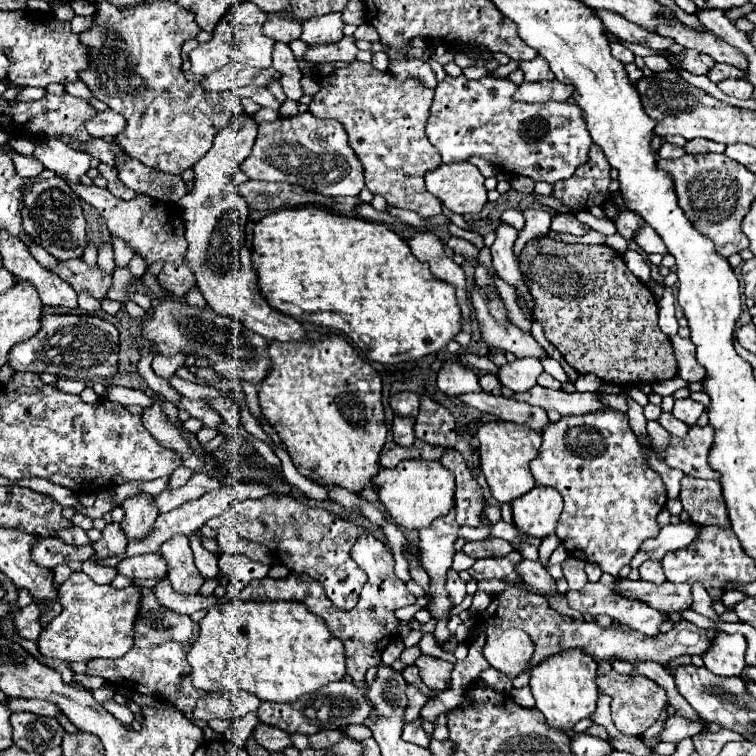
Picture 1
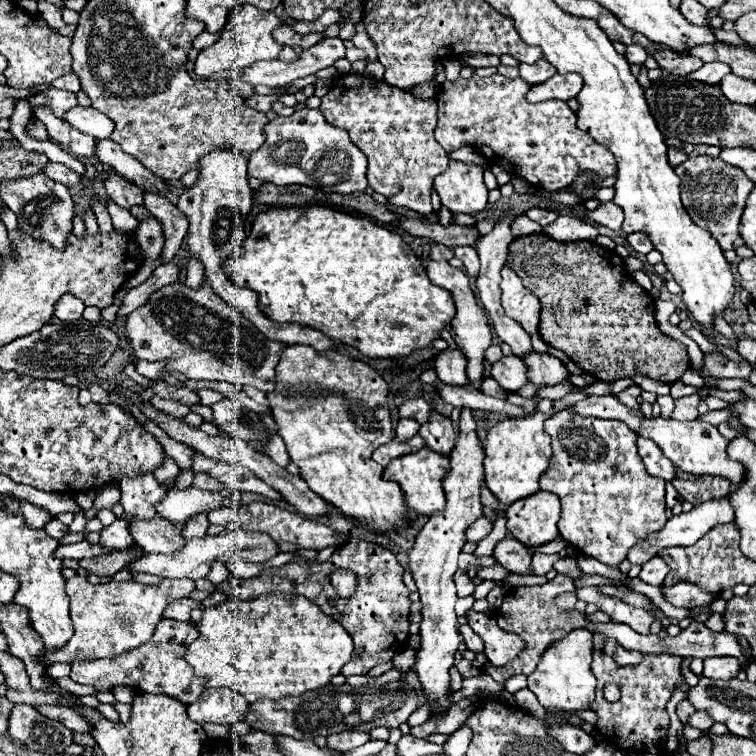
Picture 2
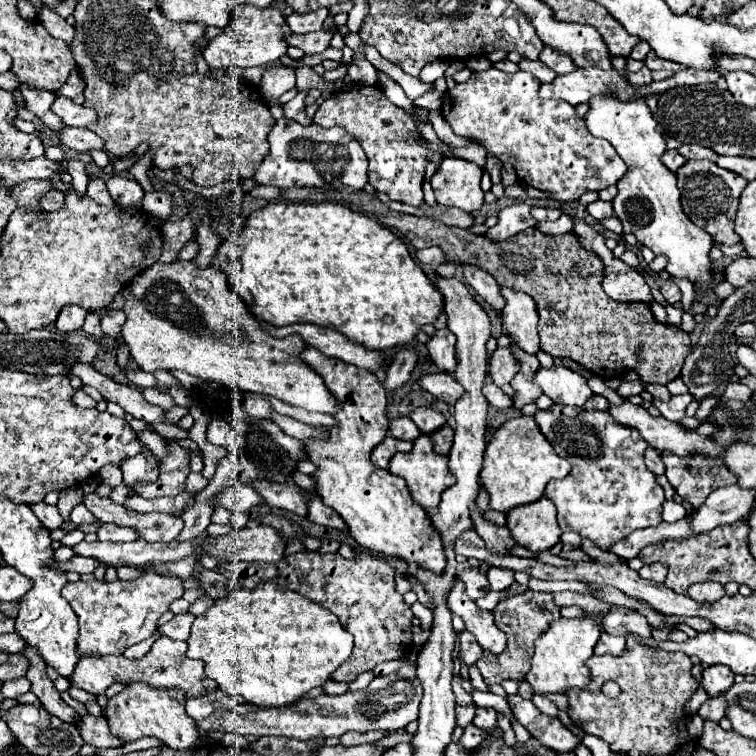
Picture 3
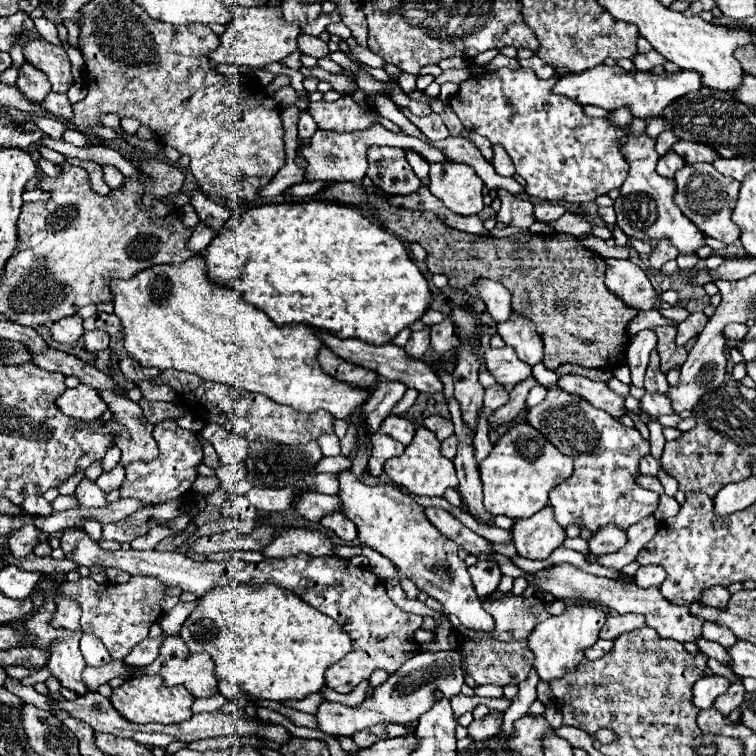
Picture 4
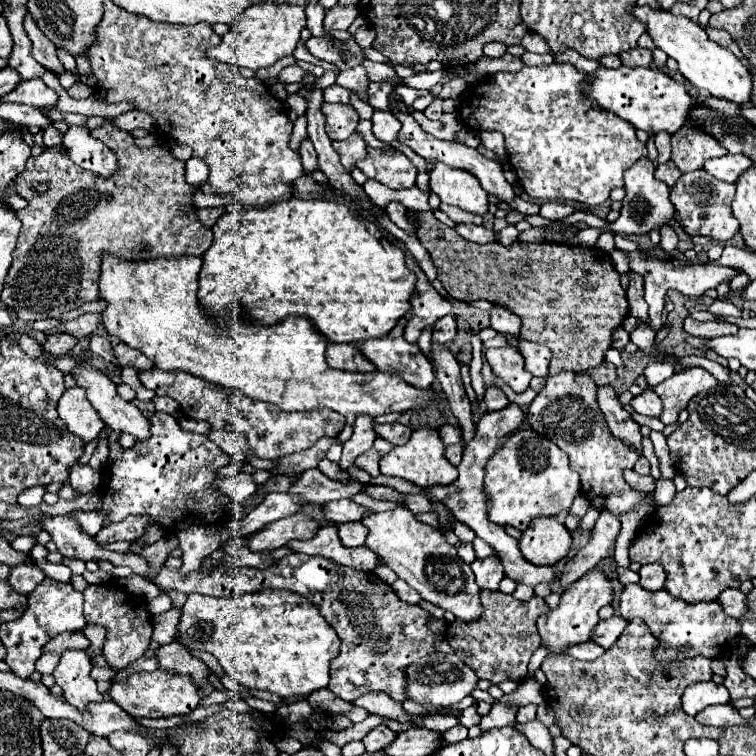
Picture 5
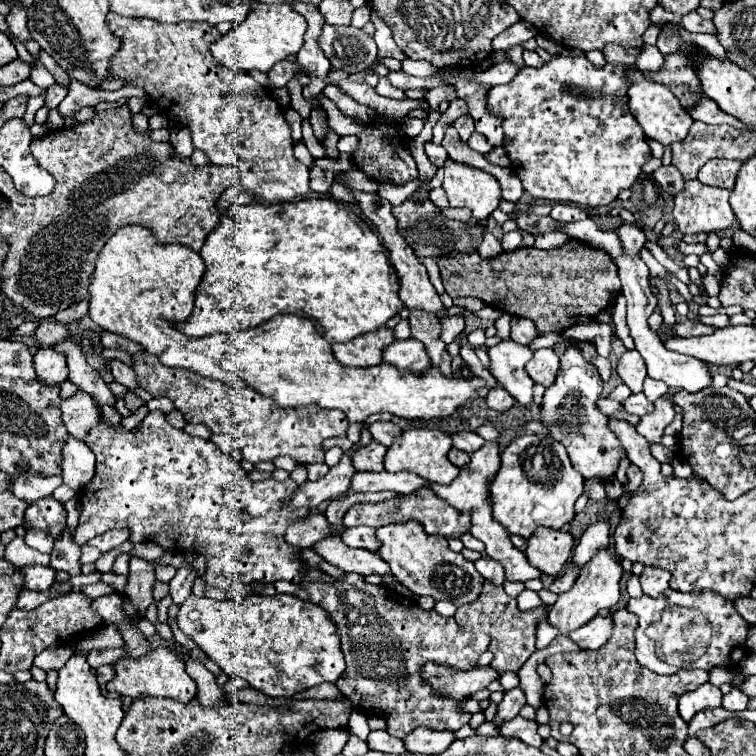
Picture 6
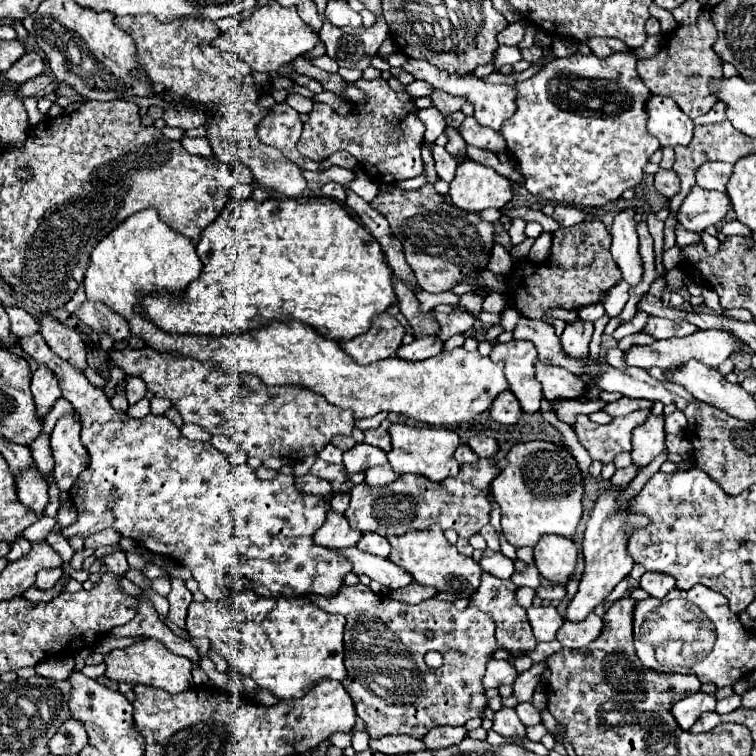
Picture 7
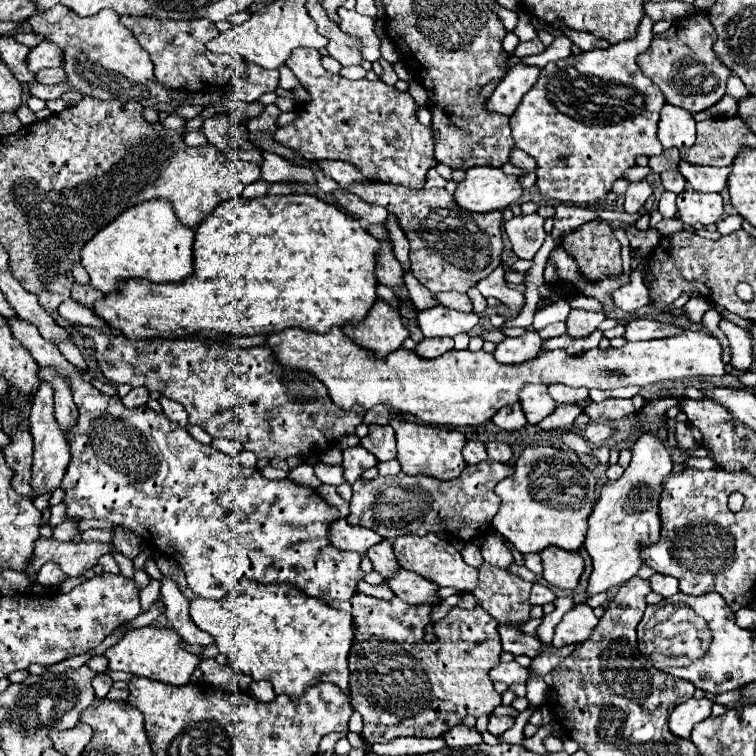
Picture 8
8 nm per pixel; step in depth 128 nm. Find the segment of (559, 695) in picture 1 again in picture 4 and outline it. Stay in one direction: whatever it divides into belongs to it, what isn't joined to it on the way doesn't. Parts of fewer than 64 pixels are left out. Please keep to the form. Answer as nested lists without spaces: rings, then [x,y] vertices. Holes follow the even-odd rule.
[[[568,606],[562,616],[550,616],[542,624],[538,624],[528,638],[528,648],[534,654],[534,670],[538,672],[540,680],[552,682],[564,678],[564,674],[568,672],[574,672],[586,658],[584,650],[598,640],[604,620],[606,614],[594,606]]]

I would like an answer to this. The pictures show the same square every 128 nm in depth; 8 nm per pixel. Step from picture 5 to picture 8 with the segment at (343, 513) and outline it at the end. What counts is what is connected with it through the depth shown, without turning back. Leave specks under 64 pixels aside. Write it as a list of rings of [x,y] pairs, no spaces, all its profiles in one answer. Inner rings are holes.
[[[484,460],[476,466],[466,466],[456,480],[440,482],[430,476],[408,476],[404,472],[396,476],[378,476],[374,480],[356,480],[350,500],[350,524],[358,524],[378,532],[386,540],[394,540],[402,534],[422,532],[448,532],[460,540],[472,540],[484,536],[492,528],[492,518],[498,512],[500,498],[494,494],[494,486],[510,476],[514,468],[494,460]]]

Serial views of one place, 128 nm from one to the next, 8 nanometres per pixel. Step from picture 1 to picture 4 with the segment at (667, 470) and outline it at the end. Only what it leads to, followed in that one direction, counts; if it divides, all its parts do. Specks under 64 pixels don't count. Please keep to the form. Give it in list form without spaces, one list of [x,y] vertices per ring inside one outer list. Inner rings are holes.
[[[642,330],[638,332],[626,350],[626,364],[632,370],[632,384],[636,388],[642,388],[644,384],[644,372],[648,368],[648,358],[652,348],[656,346],[656,334],[652,330]],[[648,454],[648,456],[644,456],[644,458],[640,460],[640,472],[642,472],[642,474],[656,476],[658,470],[660,470],[660,464],[658,464],[658,460],[656,460],[652,454]]]

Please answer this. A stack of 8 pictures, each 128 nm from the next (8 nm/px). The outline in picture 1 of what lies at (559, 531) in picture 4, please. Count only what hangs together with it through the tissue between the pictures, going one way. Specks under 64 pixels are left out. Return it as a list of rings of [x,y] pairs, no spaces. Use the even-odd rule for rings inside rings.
[[[534,486],[520,500],[512,502],[514,526],[518,532],[544,538],[554,532],[562,504],[562,496],[554,488]]]

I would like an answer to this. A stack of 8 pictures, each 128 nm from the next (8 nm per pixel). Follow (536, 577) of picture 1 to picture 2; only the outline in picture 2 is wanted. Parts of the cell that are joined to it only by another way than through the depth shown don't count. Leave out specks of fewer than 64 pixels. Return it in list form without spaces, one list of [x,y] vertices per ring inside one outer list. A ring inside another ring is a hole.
[[[512,536],[496,544],[494,558],[512,574],[532,574],[532,552]]]

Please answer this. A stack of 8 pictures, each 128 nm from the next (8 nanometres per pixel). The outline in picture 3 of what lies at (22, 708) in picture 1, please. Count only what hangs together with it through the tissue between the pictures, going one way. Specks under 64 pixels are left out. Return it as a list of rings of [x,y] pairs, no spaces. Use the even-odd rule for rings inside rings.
[[[84,716],[84,720],[80,720],[80,728],[78,728],[80,736],[84,738],[86,744],[92,744],[96,748],[116,748],[120,746],[118,738],[114,738],[108,730],[108,722],[104,716]]]

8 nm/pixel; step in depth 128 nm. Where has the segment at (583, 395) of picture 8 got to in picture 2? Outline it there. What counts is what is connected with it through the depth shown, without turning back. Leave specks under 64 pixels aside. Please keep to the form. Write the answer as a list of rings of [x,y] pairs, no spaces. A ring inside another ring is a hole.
[[[508,254],[508,260],[502,268],[502,306],[508,316],[512,316],[516,322],[522,324],[522,328],[528,334],[538,332],[538,320],[540,320],[540,302],[538,298],[528,292],[522,286],[522,280],[512,270],[512,258]]]

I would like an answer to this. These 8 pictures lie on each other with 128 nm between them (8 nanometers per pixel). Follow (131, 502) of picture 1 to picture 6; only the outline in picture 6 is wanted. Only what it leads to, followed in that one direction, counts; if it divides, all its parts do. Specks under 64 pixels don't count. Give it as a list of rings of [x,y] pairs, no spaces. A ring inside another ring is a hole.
[[[66,340],[54,348],[62,354],[66,354],[70,382],[74,382],[80,390],[88,392],[90,396],[94,396],[98,406],[114,406],[116,404],[116,396],[112,394],[108,384],[102,380],[102,376],[94,368],[88,366],[82,350],[72,340]]]

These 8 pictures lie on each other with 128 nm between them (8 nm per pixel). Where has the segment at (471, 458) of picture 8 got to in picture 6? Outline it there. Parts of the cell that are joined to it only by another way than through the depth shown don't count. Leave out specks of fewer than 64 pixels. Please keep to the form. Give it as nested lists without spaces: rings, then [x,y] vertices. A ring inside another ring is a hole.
[[[452,448],[452,450],[448,452],[448,460],[450,460],[454,466],[462,468],[464,464],[468,464],[468,460],[470,460],[470,454],[466,454],[466,452],[458,450],[458,448]]]

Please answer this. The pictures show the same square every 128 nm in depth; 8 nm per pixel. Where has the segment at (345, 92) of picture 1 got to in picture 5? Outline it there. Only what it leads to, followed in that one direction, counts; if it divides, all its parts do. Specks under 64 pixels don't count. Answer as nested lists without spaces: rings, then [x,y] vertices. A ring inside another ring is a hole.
[[[322,104],[322,114],[326,118],[326,134],[332,140],[344,140],[356,130],[358,114],[348,108],[348,104]],[[372,150],[366,158],[366,164],[358,164],[358,168],[378,182],[382,182],[388,188],[400,190],[400,188],[412,188],[416,184],[416,166],[396,150],[380,152]]]

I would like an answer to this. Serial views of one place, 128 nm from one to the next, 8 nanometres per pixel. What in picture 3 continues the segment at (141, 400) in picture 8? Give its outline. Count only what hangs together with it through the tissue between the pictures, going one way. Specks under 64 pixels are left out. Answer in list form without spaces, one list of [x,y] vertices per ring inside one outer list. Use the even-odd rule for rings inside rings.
[[[88,312],[86,314],[86,320],[84,320],[84,332],[94,336],[94,338],[102,338],[102,328],[100,328],[100,316],[96,312]]]

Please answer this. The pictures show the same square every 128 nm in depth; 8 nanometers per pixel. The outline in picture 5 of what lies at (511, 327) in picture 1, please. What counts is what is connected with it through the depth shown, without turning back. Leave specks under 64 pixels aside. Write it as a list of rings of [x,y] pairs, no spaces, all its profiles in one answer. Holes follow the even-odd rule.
[[[598,386],[598,406],[602,414],[606,416],[606,424],[610,432],[628,444],[632,444],[638,452],[642,450],[642,434],[638,430],[638,424],[632,420],[632,416],[624,410],[624,406],[618,400],[618,394],[612,386]]]

